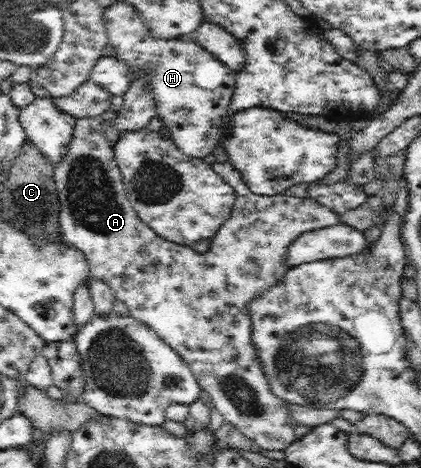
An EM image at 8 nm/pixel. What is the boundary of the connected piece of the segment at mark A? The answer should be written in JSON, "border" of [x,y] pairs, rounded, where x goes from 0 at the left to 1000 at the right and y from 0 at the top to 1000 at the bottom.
{"border":[[[183,252],[183,259],[159,329],[128,353],[150,515],[204,547],[216,592],[249,598],[276,637],[302,652],[309,673],[342,688],[447,778],[470,823],[501,846],[506,868],[539,904],[553,904],[620,959],[677,962],[703,938],[705,906],[686,880],[694,863],[648,842],[629,808],[601,737],[589,652],[658,607],[691,573],[679,558],[682,532],[708,504],[734,491],[810,479],[808,459],[729,421],[701,423],[675,415],[613,419],[582,395],[572,370],[544,342],[511,344],[504,357],[553,400],[561,427],[549,464],[520,485],[496,534],[468,541],[454,524],[392,513],[330,466],[304,427],[292,374],[271,316],[249,295],[247,269],[211,252]]]}

